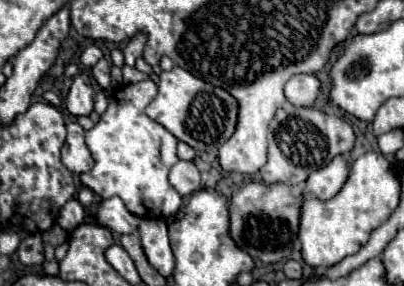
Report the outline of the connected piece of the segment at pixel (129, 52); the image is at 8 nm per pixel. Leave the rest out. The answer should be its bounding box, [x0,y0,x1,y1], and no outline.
[123,31,147,67]

